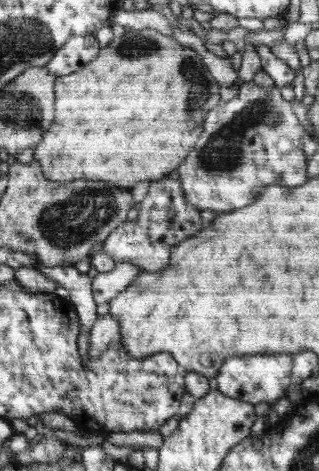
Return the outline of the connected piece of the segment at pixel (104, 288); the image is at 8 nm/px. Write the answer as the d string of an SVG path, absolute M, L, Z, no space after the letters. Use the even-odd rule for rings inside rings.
M121 261L116 263L115 269L109 272L97 273L92 279L91 290L97 305L107 305L115 299L121 291L125 291L133 279L139 274L139 269L132 263Z

